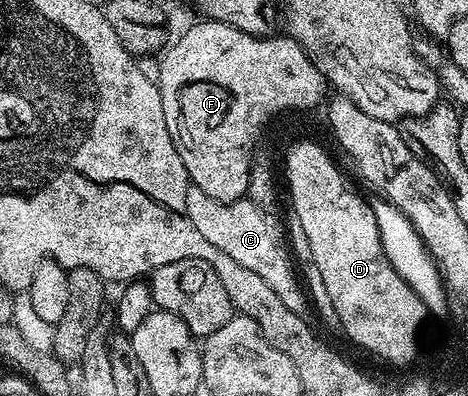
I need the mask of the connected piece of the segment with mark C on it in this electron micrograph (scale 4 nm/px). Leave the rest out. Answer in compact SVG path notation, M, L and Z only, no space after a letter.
M188 186L185 193L185 213L189 221L193 221L193 229L197 229L197 233L201 233L201 237L205 237L209 245L221 249L221 253L233 257L233 261L240 265L245 265L245 269L257 273L257 277L261 277L265 285L269 285L269 289L273 289L273 293L281 297L282 303L290 311L306 312L309 299L297 278L297 271L285 246L284 236L283 239L279 236L278 229L267 220L263 210L260 204L251 203L246 197L232 203L222 203L209 197L209 193L201 193L201 189L193 186Z

